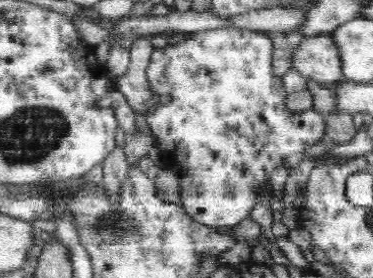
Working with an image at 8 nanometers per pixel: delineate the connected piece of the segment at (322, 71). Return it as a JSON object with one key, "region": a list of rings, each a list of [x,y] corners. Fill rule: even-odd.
{"region":[[[325,30],[325,32],[319,32],[315,36],[305,37],[295,51],[293,61],[293,66],[302,72],[306,80],[314,78],[314,80],[321,83],[333,83],[341,80],[344,76],[342,64],[342,50],[334,37],[333,30]]]}

